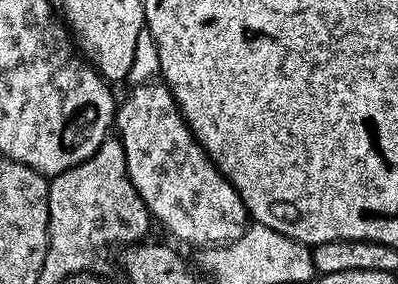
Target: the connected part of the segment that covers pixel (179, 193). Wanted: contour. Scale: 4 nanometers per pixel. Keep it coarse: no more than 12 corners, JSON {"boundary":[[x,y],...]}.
{"boundary":[[165,83],[116,109],[132,187],[197,247],[248,227]]}

